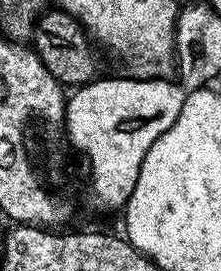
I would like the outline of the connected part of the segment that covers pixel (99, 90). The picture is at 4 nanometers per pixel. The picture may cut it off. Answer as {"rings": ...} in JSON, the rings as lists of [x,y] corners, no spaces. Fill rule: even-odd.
{"rings":[[[96,78],[70,93],[67,102],[66,139],[70,147],[87,155],[91,163],[91,188],[103,208],[122,209],[137,186],[137,174],[149,146],[177,122],[187,92],[174,79],[130,78],[102,80]]]}

